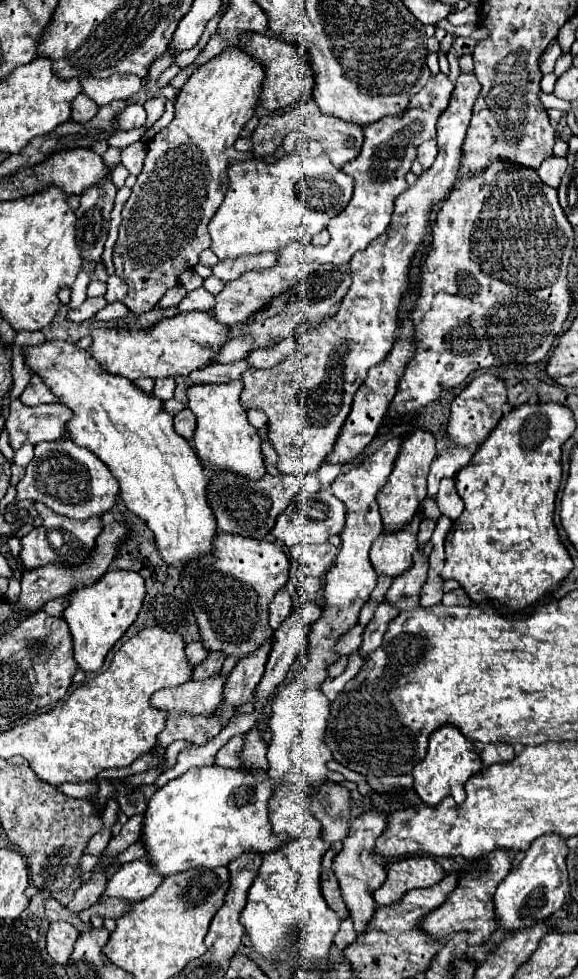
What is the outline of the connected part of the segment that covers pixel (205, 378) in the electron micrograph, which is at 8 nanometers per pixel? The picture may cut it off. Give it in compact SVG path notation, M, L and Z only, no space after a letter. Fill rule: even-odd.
M247 359L241 361L233 361L233 363L217 363L217 365L209 365L201 371L195 371L187 377L187 385L193 383L227 383L233 379L241 379L241 375L249 369L251 365L247 363Z

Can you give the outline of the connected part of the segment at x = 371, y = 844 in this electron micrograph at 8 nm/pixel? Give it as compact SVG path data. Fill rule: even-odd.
M331 759L327 763L327 767L331 771L341 773L346 780L357 783L358 792L361 793L361 799L359 799L359 807L363 807L363 811L359 811L359 815L351 821L351 833L349 837L343 841L343 849L335 855L333 859L333 871L339 879L339 885L341 885L341 893L343 893L343 899L347 903L347 909L351 913L351 919L355 923L355 931L357 933L363 933L369 919L373 917L375 913L375 901L373 901L373 891L379 889L379 885L383 885L385 881L385 867L375 863L373 859L373 851L375 851L375 839L385 831L387 827L387 815L383 815L383 811L375 811L375 807L369 807L371 803L371 795L375 793L369 785L367 785L366 778L359 773L351 771L347 767L337 763L334 759Z

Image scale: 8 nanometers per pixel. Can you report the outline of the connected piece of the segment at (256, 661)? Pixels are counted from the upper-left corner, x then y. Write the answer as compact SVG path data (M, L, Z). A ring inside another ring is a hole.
M263 643L263 647L255 651L255 655L247 655L247 659L237 661L235 669L227 677L223 691L223 699L227 705L239 709L253 695L257 683L263 677L269 651L271 651L271 643Z

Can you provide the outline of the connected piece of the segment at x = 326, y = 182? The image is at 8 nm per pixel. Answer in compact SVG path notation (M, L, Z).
M285 155L277 163L269 165L259 159L247 159L233 163L231 169L227 169L229 187L227 195L217 209L217 215L209 221L209 235L213 239L211 251L219 259L235 259L241 255L255 255L263 251L279 251L287 247L293 241L301 241L303 245L309 245L313 235L323 231L335 215L339 215L353 195L353 179L345 175L341 169L337 169L327 155L319 157L305 157L305 155Z

